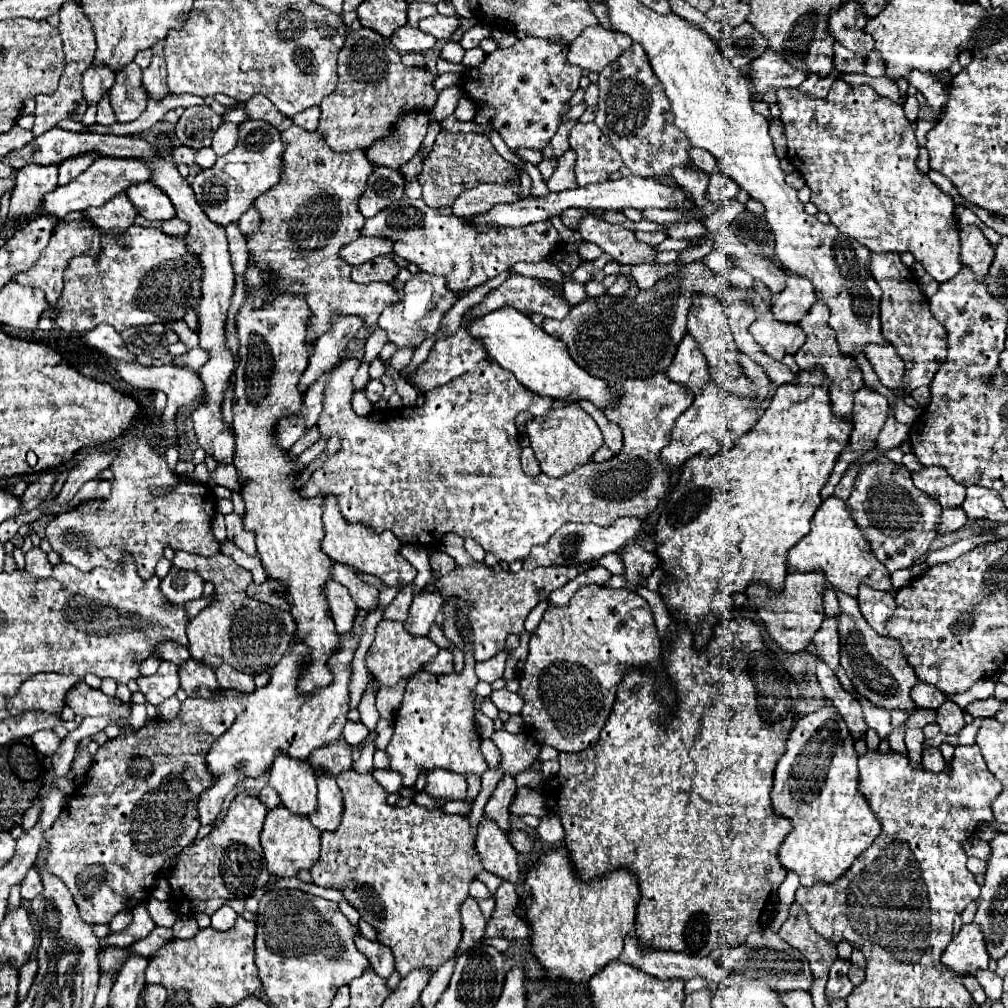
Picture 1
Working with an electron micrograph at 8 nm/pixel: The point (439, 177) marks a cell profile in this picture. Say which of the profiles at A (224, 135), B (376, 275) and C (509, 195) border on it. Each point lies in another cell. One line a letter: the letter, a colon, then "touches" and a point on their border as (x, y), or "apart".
A: apart
B: apart
C: touches (483, 183)

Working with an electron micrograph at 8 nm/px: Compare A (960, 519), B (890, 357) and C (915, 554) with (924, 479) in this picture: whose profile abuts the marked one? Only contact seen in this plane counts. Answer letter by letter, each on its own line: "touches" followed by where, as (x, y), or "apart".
A: touches (952, 507)
B: apart
C: touches (926, 494)

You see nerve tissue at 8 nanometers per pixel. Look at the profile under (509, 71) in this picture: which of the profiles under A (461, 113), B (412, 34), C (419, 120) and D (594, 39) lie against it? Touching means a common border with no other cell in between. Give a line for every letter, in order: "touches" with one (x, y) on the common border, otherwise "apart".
A: touches (470, 100)
B: apart
C: apart
D: touches (570, 63)

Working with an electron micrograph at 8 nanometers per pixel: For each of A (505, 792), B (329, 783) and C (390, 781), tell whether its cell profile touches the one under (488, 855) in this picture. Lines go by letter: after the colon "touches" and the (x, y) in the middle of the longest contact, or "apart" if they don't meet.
A: touches (495, 823)
B: apart
C: apart

